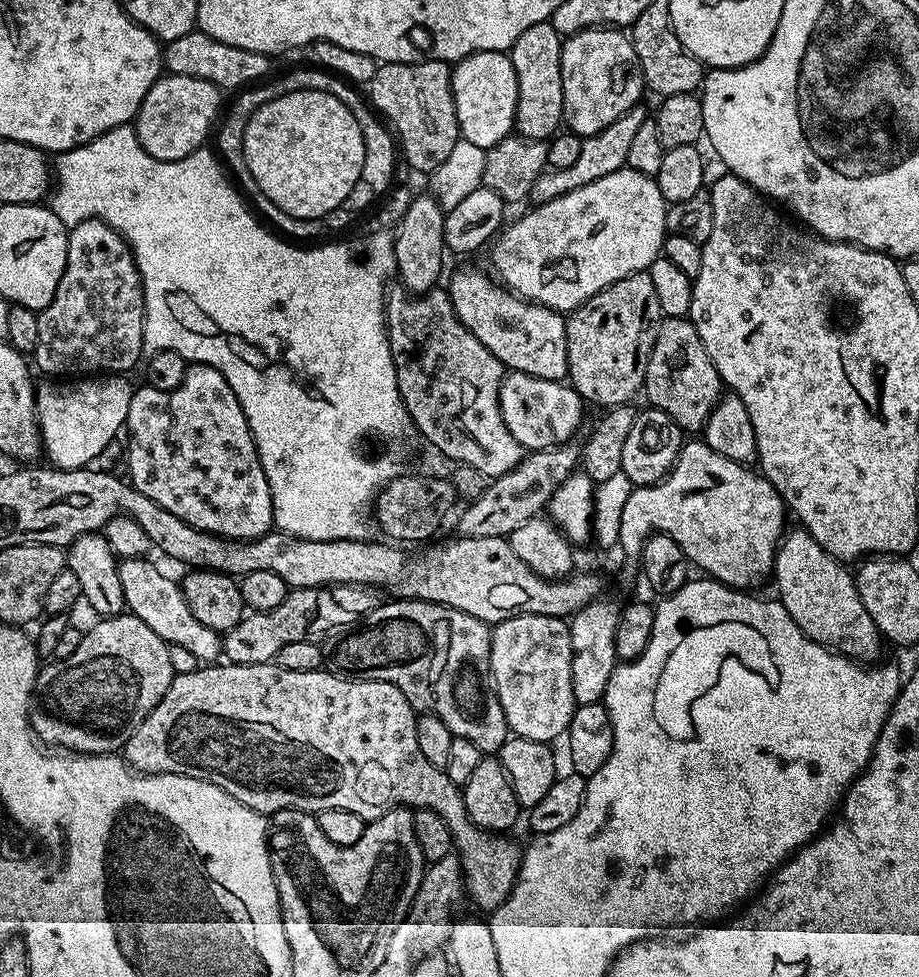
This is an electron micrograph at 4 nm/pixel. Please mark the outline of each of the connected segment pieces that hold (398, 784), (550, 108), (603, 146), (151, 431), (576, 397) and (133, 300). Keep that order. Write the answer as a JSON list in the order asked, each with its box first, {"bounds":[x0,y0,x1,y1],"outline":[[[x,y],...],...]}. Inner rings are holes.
[{"bounds":[122,662,522,910],"outline":[[[216,662],[211,666],[199,666],[192,673],[173,675],[158,706],[150,710],[148,717],[124,743],[122,756],[128,767],[140,774],[161,772],[208,780],[261,814],[280,812],[283,808],[297,808],[309,814],[341,808],[371,822],[397,805],[434,811],[449,828],[463,868],[467,894],[472,895],[478,907],[495,910],[512,890],[514,877],[520,870],[522,848],[507,840],[507,835],[486,832],[470,822],[463,791],[450,782],[444,768],[425,763],[424,772],[420,769],[422,757],[416,737],[417,719],[406,694],[390,682],[349,678],[332,670],[282,670],[274,662]]]},{"bounds":[510,20,564,138],"outline":[[[543,20],[530,30],[522,30],[512,43],[510,55],[514,62],[514,78],[518,78],[518,106],[516,107],[517,136],[552,138],[561,131],[564,119],[562,106],[562,50],[564,40],[554,26]]]},{"bounds":[530,103,650,208],"outline":[[[638,103],[618,122],[610,122],[606,130],[593,136],[585,136],[581,142],[581,150],[573,165],[566,169],[546,170],[538,178],[534,178],[534,186],[530,193],[531,207],[537,208],[562,194],[570,194],[570,190],[578,190],[578,186],[590,186],[590,182],[598,182],[598,178],[606,178],[606,174],[614,174],[618,169],[625,167],[626,154],[630,150],[630,142],[634,134],[642,126],[642,122],[650,119],[650,112],[644,109],[643,103]]]},{"bounds":[126,363,273,540],"outline":[[[189,363],[182,382],[178,386],[174,386],[174,390],[154,390],[147,386],[137,387],[130,398],[126,436],[127,432],[129,476],[127,479],[133,488],[146,494],[146,498],[158,502],[158,506],[162,506],[162,510],[170,510],[170,514],[174,514],[174,518],[180,518],[182,522],[194,526],[200,532],[208,532],[211,536],[223,536],[226,540],[256,540],[259,536],[266,535],[273,527],[270,486],[266,482],[266,474],[260,465],[260,455],[256,449],[248,419],[234,390],[230,390],[230,382],[226,382],[226,378],[222,378],[222,374],[218,370],[214,370],[214,366]]]},{"bounds":[499,371,585,451],"outline":[[[509,371],[500,383],[499,408],[510,434],[527,451],[569,443],[582,422],[585,401],[569,383]]]},{"bounds":[37,220,144,378],"outline":[[[104,220],[71,225],[66,270],[50,306],[38,313],[37,366],[48,378],[128,374],[144,351],[144,287],[131,248]]]}]

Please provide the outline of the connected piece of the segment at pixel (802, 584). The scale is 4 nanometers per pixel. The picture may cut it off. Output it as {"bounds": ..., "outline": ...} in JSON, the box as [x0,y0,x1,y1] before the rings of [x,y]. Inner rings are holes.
{"bounds":[774,531,882,662],"outline":[[[789,531],[776,550],[774,581],[780,604],[794,618],[794,622],[810,640],[817,640],[826,648],[857,662],[876,662],[881,659],[882,637],[874,618],[866,614],[862,598],[858,598],[856,577],[847,572],[841,561],[835,560],[809,532]],[[877,659],[877,660],[876,660]],[[872,660],[872,661],[864,661]]]}

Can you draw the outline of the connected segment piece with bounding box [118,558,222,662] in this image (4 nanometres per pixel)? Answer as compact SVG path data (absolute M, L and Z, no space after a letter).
M124 558L119 561L122 594L127 611L138 617L142 622L146 622L146 626L150 626L150 630L154 630L154 634L158 634L158 638L162 638L165 644L190 650L190 653L194 654L194 657L200 662L219 661L222 656L221 633L202 625L197 618L194 618L194 613L190 610L181 585L176 580L175 582L172 581L162 569L155 568L150 561L151 559L148 558Z

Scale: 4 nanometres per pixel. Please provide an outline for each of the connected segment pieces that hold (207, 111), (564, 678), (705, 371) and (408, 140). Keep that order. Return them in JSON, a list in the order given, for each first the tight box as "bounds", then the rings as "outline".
[{"bounds":[134,75,221,160],"outline":[[[161,75],[146,94],[142,106],[136,112],[134,127],[136,137],[153,160],[185,160],[190,154],[205,147],[204,139],[216,120],[220,108],[221,89],[202,78]]]},{"bounds":[490,614,578,742],"outline":[[[526,614],[525,616],[515,616],[514,618],[506,618],[501,624],[492,628],[492,645],[490,646],[490,673],[491,683],[494,685],[494,691],[498,702],[502,706],[502,714],[506,714],[506,722],[508,723],[509,733],[513,736],[521,736],[522,738],[530,738],[531,740],[542,740],[545,742],[553,742],[565,735],[572,721],[573,714],[576,713],[578,707],[574,698],[574,686],[570,682],[570,666],[572,665],[572,647],[570,646],[570,630],[568,629],[569,621],[559,616],[539,616],[538,614]]]},{"bounds":[642,316,722,434],"outline":[[[669,316],[662,320],[646,366],[642,392],[648,395],[647,403],[653,409],[664,411],[685,433],[696,434],[703,429],[714,406],[720,401],[722,381],[691,319]]]},{"bounds":[370,59,462,174],"outline":[[[427,59],[420,60],[417,64],[381,63],[370,85],[370,104],[394,129],[403,159],[404,156],[408,159],[409,166],[432,174],[436,168],[442,166],[454,144],[462,137],[454,110],[449,65],[443,60]]]}]

